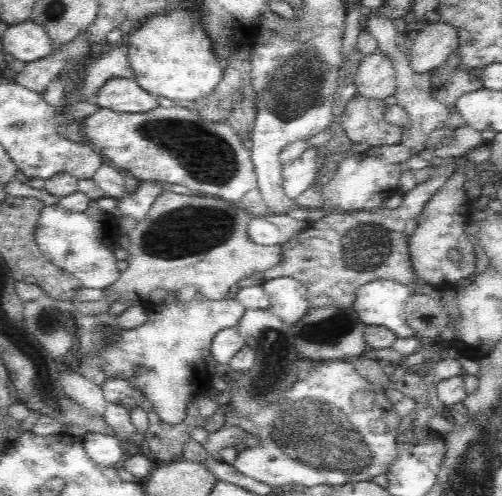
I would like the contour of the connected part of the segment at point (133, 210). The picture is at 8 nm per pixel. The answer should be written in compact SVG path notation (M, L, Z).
M142 180L132 195L128 195L126 199L119 198L117 207L124 216L132 216L136 221L144 219L156 198L166 190L166 186L166 182Z

